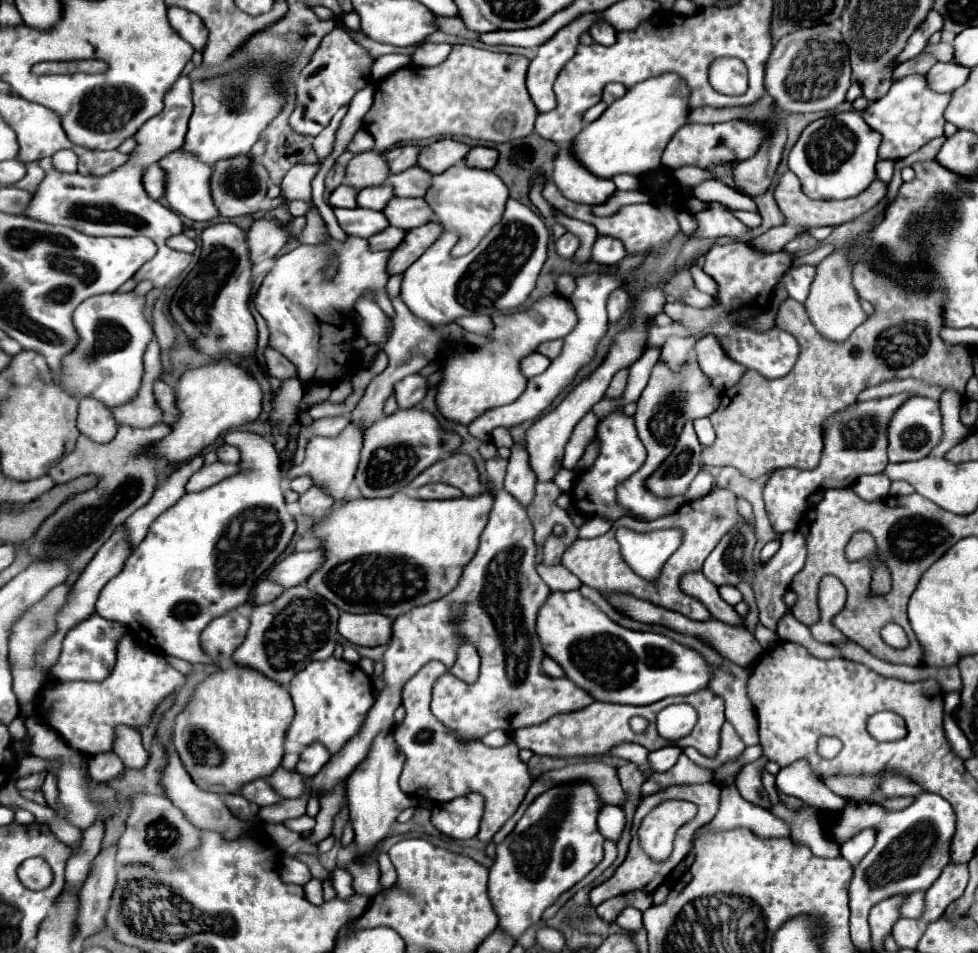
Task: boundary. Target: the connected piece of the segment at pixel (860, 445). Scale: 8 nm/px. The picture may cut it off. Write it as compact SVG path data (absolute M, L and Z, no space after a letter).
M894 395L886 399L874 401L858 401L842 411L836 411L824 421L824 449L820 455L820 465L814 469L776 469L772 471L766 487L764 487L764 503L768 519L776 533L786 533L796 529L806 499L818 489L834 489L834 487L850 487L862 475L882 473L888 465L886 459L886 425L894 409L910 395Z

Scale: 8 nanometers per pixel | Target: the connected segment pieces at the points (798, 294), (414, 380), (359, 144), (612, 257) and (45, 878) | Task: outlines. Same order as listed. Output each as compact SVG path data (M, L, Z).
M810 265L790 267L790 269L786 269L782 281L778 281L776 287L784 287L788 297L796 299L798 303L804 303L808 297L810 283L814 279L814 271L816 271L816 267L810 267Z
M420 373L408 375L406 379L402 379L394 385L394 391L396 391L398 407L402 407L402 409L416 407L416 405L422 403L422 399L428 391L428 379L422 377Z
M360 129L354 135L354 139L350 141L348 151L352 151L352 153L364 153L364 151L370 151L370 149L374 149L374 137L366 129Z
M600 235L592 247L592 261L596 263L612 265L612 263L618 263L624 255L626 255L626 249L622 247L620 239L610 239Z
M30 858L18 868L18 877L28 889L44 889L52 883L52 871L41 858Z

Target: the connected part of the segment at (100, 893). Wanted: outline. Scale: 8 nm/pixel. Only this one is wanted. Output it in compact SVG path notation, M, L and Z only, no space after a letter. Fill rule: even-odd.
M118 843L102 847L92 861L92 871L80 889L78 937L88 937L104 927L104 915L116 885L116 851Z

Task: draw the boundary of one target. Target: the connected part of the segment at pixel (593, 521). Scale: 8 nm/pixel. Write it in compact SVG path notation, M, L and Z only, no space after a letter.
M590 517L584 521L584 525L580 527L580 537L582 539L592 539L592 537L600 537L602 533L606 533L612 527L612 523L608 519L602 517Z

